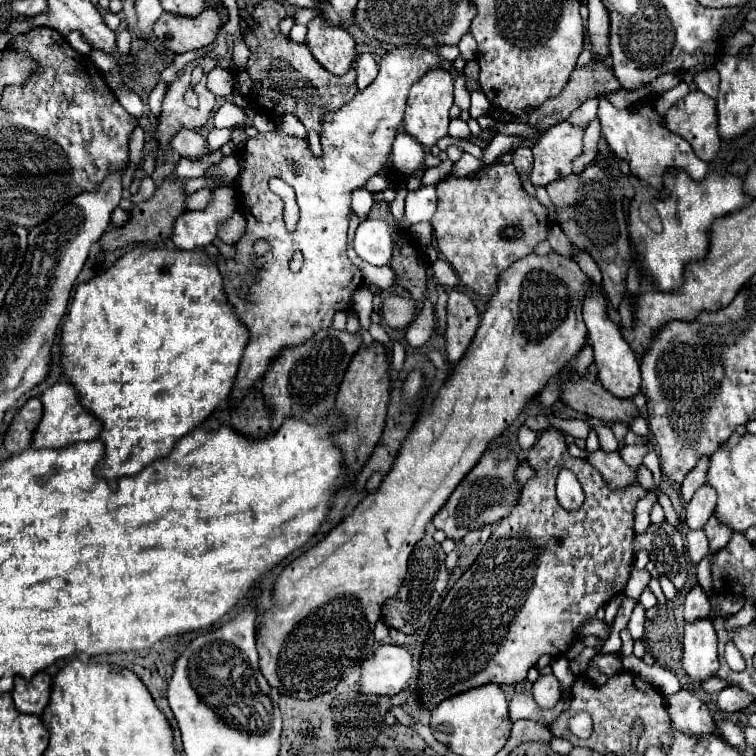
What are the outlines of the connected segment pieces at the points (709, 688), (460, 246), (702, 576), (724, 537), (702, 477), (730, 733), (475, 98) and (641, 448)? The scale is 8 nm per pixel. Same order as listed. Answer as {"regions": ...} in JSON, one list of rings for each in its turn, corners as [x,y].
{"regions":[[[[712,678],[712,680],[706,680],[704,684],[702,684],[702,690],[704,692],[708,692],[708,694],[716,694],[716,692],[720,692],[722,688],[726,688],[726,686],[732,686],[734,682],[730,682],[730,680],[722,680],[722,678]]],[[[494,164],[480,178],[444,178],[436,184],[438,210],[432,216],[438,250],[454,266],[460,280],[480,296],[492,296],[500,272],[534,252],[548,236],[548,214],[520,186],[514,164]]],[[[706,556],[698,568],[696,568],[696,580],[698,580],[698,586],[706,592],[706,596],[712,594],[712,578],[710,578],[710,556]]],[[[712,516],[712,518],[708,520],[708,524],[704,526],[704,532],[706,532],[708,540],[710,540],[710,550],[712,550],[712,552],[718,552],[720,548],[724,548],[724,546],[728,544],[730,536],[732,536],[732,530],[720,526],[718,520],[716,520],[716,516]]],[[[708,458],[700,460],[700,464],[684,478],[682,486],[680,486],[680,496],[684,502],[690,502],[692,494],[702,486],[706,484],[706,472],[708,472]]],[[[720,720],[720,722],[716,722],[716,730],[718,730],[718,736],[722,736],[728,744],[732,744],[736,748],[744,748],[744,732],[734,722]]],[[[481,90],[470,93],[471,105],[469,108],[470,117],[477,119],[481,115],[489,115],[490,104]]],[[[634,444],[634,446],[624,446],[622,452],[620,452],[620,456],[622,456],[622,460],[624,460],[626,464],[630,464],[630,466],[640,466],[646,452],[648,452],[646,444]]]]}

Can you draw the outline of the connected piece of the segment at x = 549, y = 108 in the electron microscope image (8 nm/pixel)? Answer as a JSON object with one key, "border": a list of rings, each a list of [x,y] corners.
{"border":[[[604,62],[576,68],[570,74],[564,90],[552,100],[544,102],[542,108],[534,110],[528,118],[528,124],[544,134],[544,130],[548,130],[550,126],[564,122],[588,98],[596,98],[604,92],[614,90],[620,90],[620,82],[614,78],[612,70],[604,66]]]}

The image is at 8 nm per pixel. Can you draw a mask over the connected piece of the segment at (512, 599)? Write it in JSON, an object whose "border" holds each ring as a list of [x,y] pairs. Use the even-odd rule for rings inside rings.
{"border":[[[548,428],[548,430],[540,432],[536,444],[530,448],[528,458],[526,458],[526,462],[536,470],[536,474],[534,474],[534,476],[526,482],[526,486],[522,488],[520,500],[518,500],[518,504],[512,508],[512,512],[510,512],[506,518],[502,518],[500,524],[492,530],[488,542],[482,546],[482,552],[480,552],[480,556],[476,558],[476,562],[474,562],[474,564],[462,574],[462,578],[450,588],[450,592],[448,592],[448,596],[444,598],[444,602],[442,602],[442,606],[440,606],[436,618],[434,618],[432,624],[430,624],[430,630],[428,630],[428,634],[426,634],[426,640],[424,640],[422,656],[420,656],[420,674],[418,674],[418,688],[416,688],[418,702],[420,702],[424,708],[434,710],[442,700],[452,698],[452,696],[456,696],[456,694],[460,694],[460,692],[478,688],[478,686],[482,686],[482,684],[494,682],[494,684],[508,684],[508,686],[512,686],[512,684],[522,682],[522,680],[526,678],[528,670],[530,670],[532,666],[536,666],[536,662],[538,662],[538,658],[540,658],[542,654],[550,654],[550,656],[560,656],[560,654],[564,654],[566,648],[574,642],[572,636],[576,634],[576,630],[580,630],[582,624],[584,624],[586,620],[590,620],[590,618],[596,614],[596,610],[598,610],[600,606],[608,604],[612,598],[616,598],[618,594],[624,592],[626,582],[628,582],[630,572],[632,572],[632,566],[634,566],[634,550],[632,550],[632,540],[634,540],[634,536],[636,536],[636,534],[634,534],[634,506],[636,506],[636,502],[638,502],[642,496],[646,496],[646,490],[644,490],[642,486],[630,486],[630,488],[624,488],[624,492],[612,492],[608,486],[604,486],[602,476],[592,468],[592,464],[588,464],[588,462],[584,462],[584,460],[572,462],[572,460],[568,460],[568,458],[570,458],[570,456],[566,456],[566,460],[564,460],[564,434],[562,434],[562,432],[558,432],[556,428]],[[558,466],[560,466],[560,468],[568,468],[568,470],[572,470],[572,466],[574,466],[574,474],[576,474],[576,478],[578,478],[582,490],[584,490],[584,496],[586,496],[582,508],[578,508],[578,510],[564,510],[564,508],[558,504],[556,492],[554,492],[554,482],[556,482],[556,476],[558,476]]]}

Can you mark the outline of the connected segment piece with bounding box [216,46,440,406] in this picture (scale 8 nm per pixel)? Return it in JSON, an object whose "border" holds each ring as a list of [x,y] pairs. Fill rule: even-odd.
{"border":[[[398,46],[382,56],[380,72],[366,90],[356,92],[352,102],[348,102],[340,110],[324,114],[324,124],[320,130],[320,144],[322,144],[320,156],[312,154],[308,140],[288,136],[280,130],[272,130],[272,132],[248,138],[244,150],[238,154],[240,174],[236,178],[236,190],[240,194],[238,196],[240,212],[246,218],[246,232],[234,244],[236,248],[234,258],[224,258],[222,254],[218,254],[216,258],[216,266],[224,278],[226,300],[232,306],[232,312],[236,314],[236,318],[248,328],[248,344],[240,360],[240,370],[236,374],[228,406],[236,406],[256,386],[256,382],[264,378],[266,368],[278,358],[280,350],[288,346],[306,344],[318,330],[332,326],[336,312],[340,310],[346,312],[348,308],[352,308],[352,294],[362,284],[362,272],[350,262],[346,254],[346,248],[348,248],[346,234],[348,234],[348,224],[350,224],[350,214],[352,214],[350,194],[362,188],[374,174],[384,170],[386,160],[392,150],[392,142],[404,120],[406,98],[408,98],[412,84],[416,84],[426,72],[436,70],[436,68],[440,68],[438,54],[432,54],[430,50],[424,50],[424,48]],[[270,178],[282,178],[296,192],[300,220],[294,232],[286,230],[284,202],[278,194],[270,192],[268,188]],[[256,240],[268,242],[272,250],[266,256],[258,256],[254,252]],[[294,252],[302,252],[304,256],[304,264],[298,272],[292,272],[288,266]]]}

